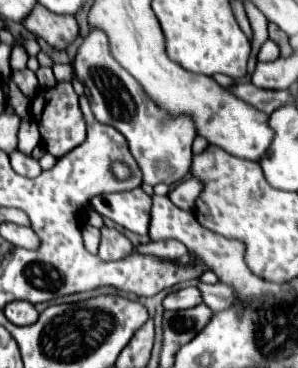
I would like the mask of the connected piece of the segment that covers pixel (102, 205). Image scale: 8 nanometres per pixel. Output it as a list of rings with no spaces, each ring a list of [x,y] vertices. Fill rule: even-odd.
[[[143,189],[97,195],[91,199],[91,207],[99,215],[119,223],[137,235],[147,235],[149,231],[151,197]]]

